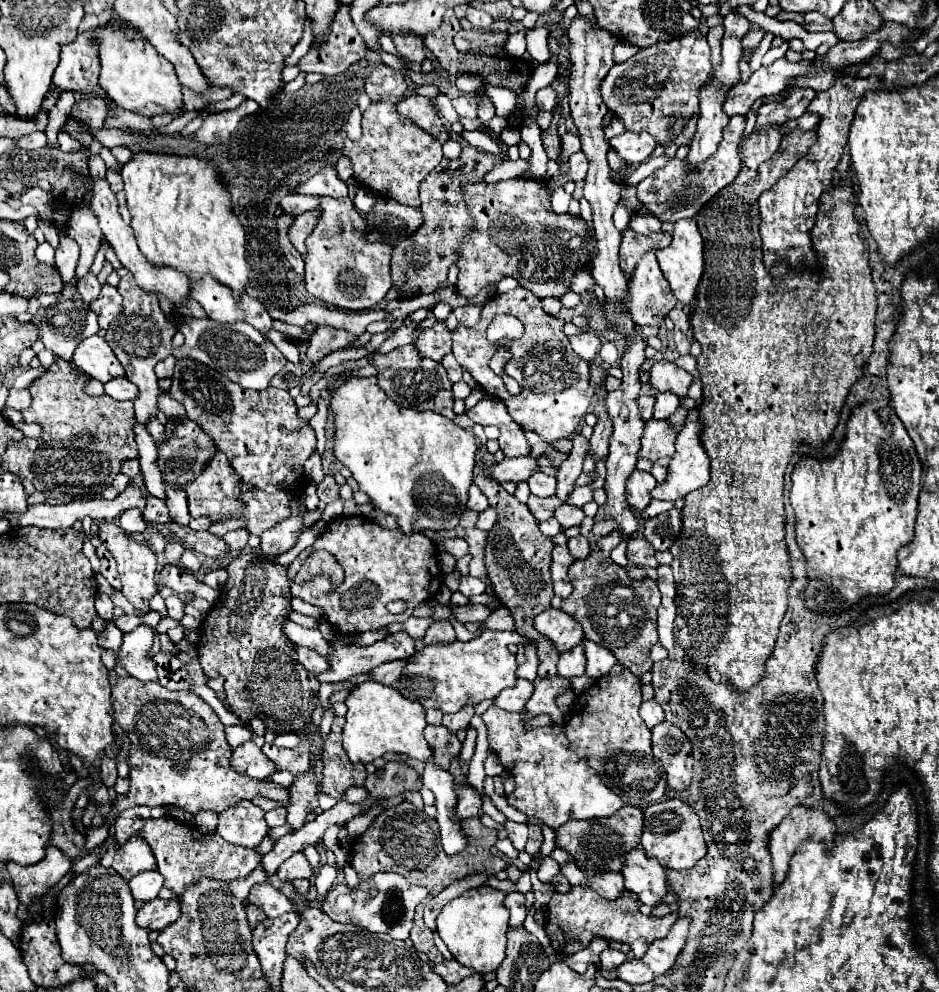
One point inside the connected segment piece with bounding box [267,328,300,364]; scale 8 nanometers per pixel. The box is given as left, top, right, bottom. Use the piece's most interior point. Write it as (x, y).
(288, 349)

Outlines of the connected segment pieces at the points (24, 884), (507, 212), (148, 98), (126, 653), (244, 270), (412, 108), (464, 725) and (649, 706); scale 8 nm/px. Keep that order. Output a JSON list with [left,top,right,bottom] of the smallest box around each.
[[8,845,72,905],[456,177,596,299],[98,25,182,117],[118,625,158,682],[120,153,248,299],[396,95,452,143],[444,707,474,733],[640,699,664,729]]

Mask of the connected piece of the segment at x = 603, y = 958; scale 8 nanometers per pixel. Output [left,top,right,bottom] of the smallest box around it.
[600,947,626,969]

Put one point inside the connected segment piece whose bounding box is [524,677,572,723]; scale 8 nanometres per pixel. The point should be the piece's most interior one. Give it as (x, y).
(542, 701)

